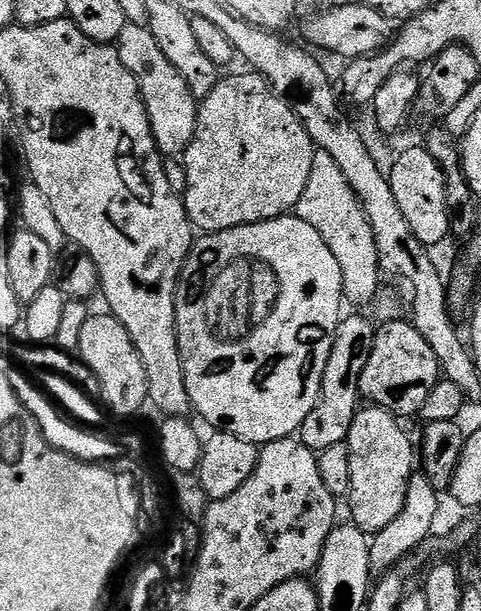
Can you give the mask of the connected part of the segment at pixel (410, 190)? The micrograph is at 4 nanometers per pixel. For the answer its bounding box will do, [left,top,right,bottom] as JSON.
[387,147,453,246]

